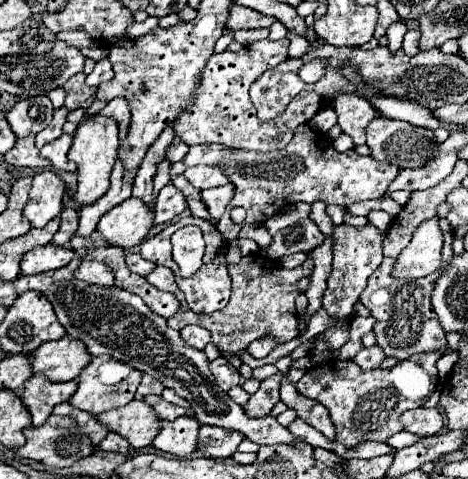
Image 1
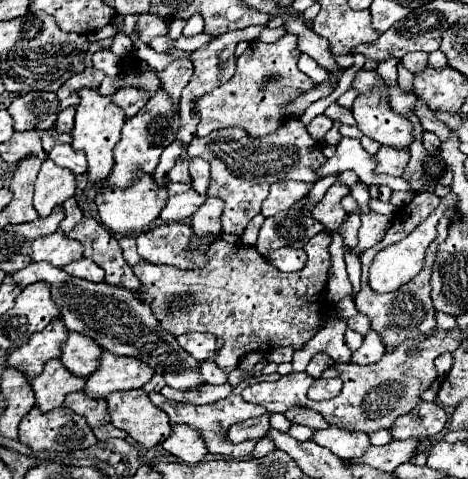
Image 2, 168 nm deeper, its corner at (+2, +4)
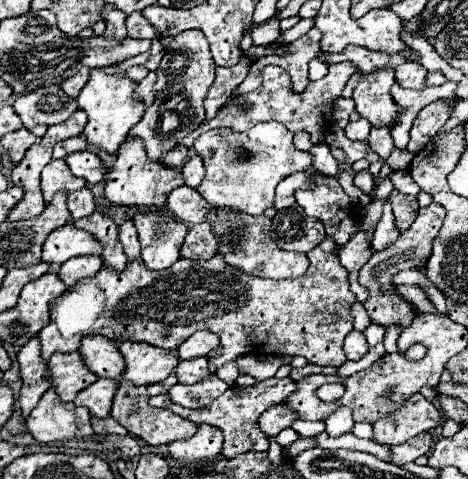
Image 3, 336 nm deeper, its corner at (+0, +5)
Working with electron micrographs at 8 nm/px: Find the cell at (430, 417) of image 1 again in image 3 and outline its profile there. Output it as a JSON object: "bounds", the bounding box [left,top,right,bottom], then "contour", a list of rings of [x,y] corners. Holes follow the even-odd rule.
{"bounds":[373,394,441,446],"contour":[[[421,394],[411,396],[395,412],[379,418],[373,424],[373,440],[385,446],[405,444],[409,438],[433,430],[441,422],[439,410]]]}

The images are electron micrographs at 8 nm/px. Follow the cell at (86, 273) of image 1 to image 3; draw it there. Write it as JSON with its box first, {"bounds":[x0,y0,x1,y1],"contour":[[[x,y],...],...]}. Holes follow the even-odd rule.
{"bounds":[59,256,103,286],"contour":[[[77,256],[77,258],[71,258],[61,264],[59,278],[67,286],[73,286],[73,284],[77,284],[77,280],[95,276],[99,272],[101,264],[103,264],[101,256]]]}

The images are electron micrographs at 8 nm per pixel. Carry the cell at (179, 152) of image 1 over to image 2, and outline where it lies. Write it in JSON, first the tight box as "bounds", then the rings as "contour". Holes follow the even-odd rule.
{"bounds":[175,27,263,147],"contour":[[[247,27],[247,29],[241,29],[241,31],[231,31],[231,33],[225,33],[221,37],[215,37],[209,45],[197,49],[191,57],[193,65],[195,65],[195,73],[193,73],[193,79],[191,83],[183,89],[183,97],[181,97],[181,127],[177,131],[177,137],[175,141],[179,141],[183,147],[187,147],[191,141],[193,141],[193,135],[195,135],[195,129],[197,129],[197,123],[199,123],[199,115],[195,113],[195,107],[193,107],[193,101],[205,93],[209,93],[211,89],[219,87],[221,83],[229,81],[235,73],[235,47],[239,41],[245,41],[245,39],[255,39],[255,33],[257,36],[261,33],[263,27]]]}

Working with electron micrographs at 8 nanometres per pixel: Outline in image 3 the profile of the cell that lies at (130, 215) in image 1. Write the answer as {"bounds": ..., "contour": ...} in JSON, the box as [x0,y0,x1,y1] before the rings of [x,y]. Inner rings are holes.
{"bounds":[97,138,185,206],"contour":[[[127,138],[115,154],[107,154],[105,150],[97,150],[97,154],[111,166],[111,172],[105,178],[105,198],[111,204],[163,206],[167,202],[167,194],[185,184],[179,170],[169,168],[159,160],[151,160],[145,152],[145,144],[139,138]]]}

